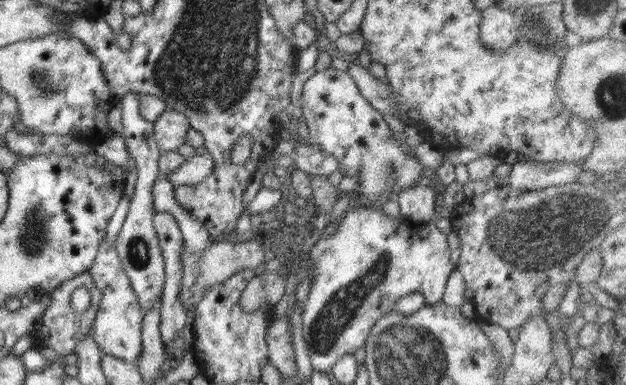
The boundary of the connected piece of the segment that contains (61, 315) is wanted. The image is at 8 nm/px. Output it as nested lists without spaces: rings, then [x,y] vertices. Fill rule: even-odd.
[[[88,271],[61,283],[57,289],[52,291],[52,302],[49,303],[49,309],[45,311],[44,315],[33,327],[36,348],[49,347],[49,349],[54,349],[55,353],[62,356],[73,353],[77,342],[80,342],[87,336],[91,336],[92,323],[95,317],[97,317],[98,301],[101,294],[101,290],[93,283]],[[78,287],[86,287],[88,294],[93,298],[93,302],[89,303],[89,311],[85,311],[85,315],[77,315],[77,311],[73,311],[73,307],[70,307],[71,296]]]

